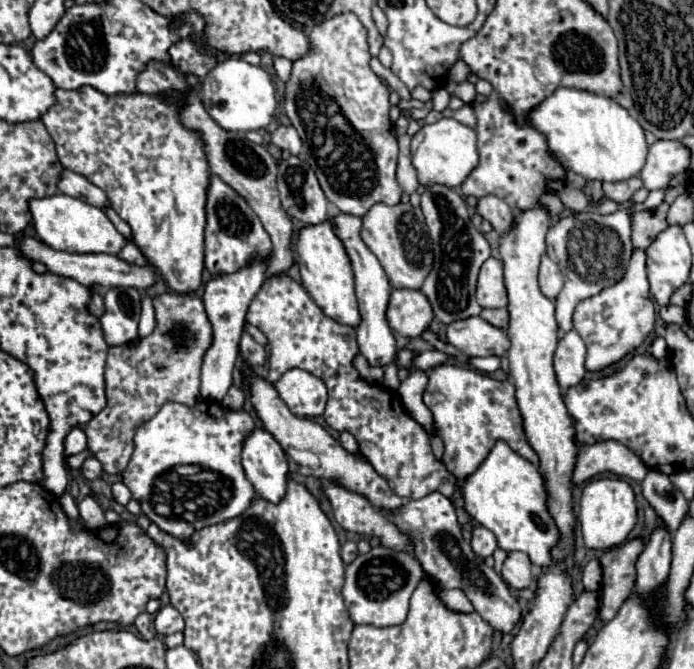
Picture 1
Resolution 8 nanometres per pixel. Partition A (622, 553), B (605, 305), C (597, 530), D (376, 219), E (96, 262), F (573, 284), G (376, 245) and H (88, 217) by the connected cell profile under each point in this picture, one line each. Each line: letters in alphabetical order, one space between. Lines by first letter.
A
B
C
D G
E
F
H

